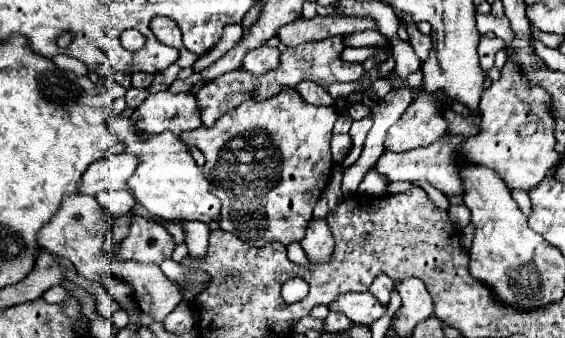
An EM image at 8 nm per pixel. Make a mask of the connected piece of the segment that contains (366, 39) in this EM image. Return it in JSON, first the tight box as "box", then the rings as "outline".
{"box":[347,31,387,47],"outline":[[[363,31],[347,35],[347,47],[373,47],[383,43],[387,43],[387,39],[379,31]]]}

